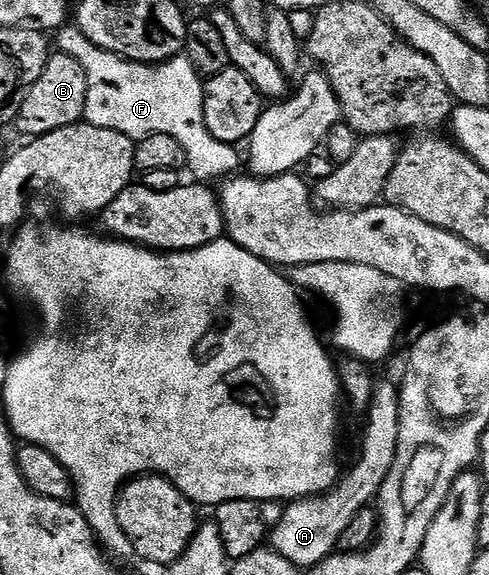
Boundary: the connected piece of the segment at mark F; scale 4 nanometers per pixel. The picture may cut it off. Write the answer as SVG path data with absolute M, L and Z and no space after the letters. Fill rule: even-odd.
M75 23L65 24L62 33L63 36L66 35L68 37L61 39L60 45L58 45L59 52L70 55L74 59L78 59L78 63L82 63L82 67L86 67L86 83L88 84L88 94L86 95L86 107L84 108L83 120L87 122L87 124L93 125L94 127L106 127L110 131L122 131L122 135L126 135L134 142L146 139L150 135L174 135L174 139L178 139L178 143L182 143L182 151L186 151L186 159L188 160L188 164L186 166L187 172L192 172L193 175L196 176L193 178L200 183L216 183L221 179L227 179L233 176L233 174L239 170L236 168L238 168L239 165L242 165L241 150L235 145L227 145L218 139L214 139L214 135L210 135L210 127L206 127L206 119L204 118L205 82L202 80L200 74L194 71L194 67L188 61L187 56L181 55L179 57L172 57L168 61L161 61L159 63L145 63L142 61L129 61L121 57L119 53L105 53L100 51L95 54L97 56L96 62L93 63L92 53L94 54L94 46L92 42L88 41L83 35L81 35L80 28L78 28Z

